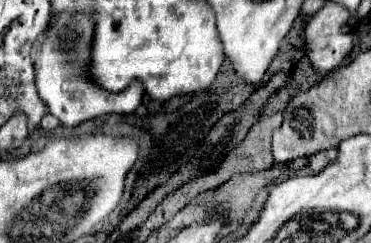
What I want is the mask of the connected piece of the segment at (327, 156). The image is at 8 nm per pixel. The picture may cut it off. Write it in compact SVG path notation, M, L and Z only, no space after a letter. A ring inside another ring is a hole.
M336 148L318 152L318 154L314 154L314 156L310 158L310 164L308 164L308 166L310 166L314 172L322 172L330 162L336 160L336 156L338 156L338 150L336 150Z

